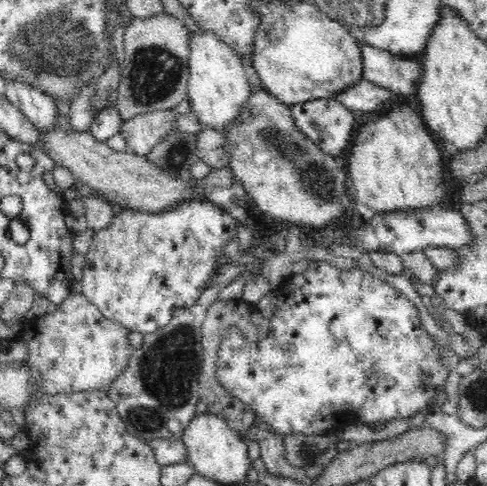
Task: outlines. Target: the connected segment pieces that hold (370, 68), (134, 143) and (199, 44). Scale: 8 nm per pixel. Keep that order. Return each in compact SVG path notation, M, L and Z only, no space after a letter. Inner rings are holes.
M370 45L358 47L362 55L362 78L399 96L416 94L422 78L420 63Z
M157 110L123 121L118 133L125 140L126 151L145 156L169 130L170 114Z
M199 25L197 31L190 32L187 98L193 113L205 127L222 132L226 124L238 118L238 112L250 94L247 71L248 67L242 57L221 38Z

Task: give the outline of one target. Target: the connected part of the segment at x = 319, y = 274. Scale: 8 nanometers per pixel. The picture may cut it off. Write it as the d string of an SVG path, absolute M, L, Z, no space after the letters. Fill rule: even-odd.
M312 261L309 267L302 273L291 275L288 277L281 285L279 285L275 290L274 294L276 295L276 311L270 318L270 330L269 335L258 341L248 341L246 338L243 338L243 331L238 327L226 327L222 330L222 340L220 340L220 344L218 344L218 360L216 360L216 372L214 372L214 377L216 377L216 381L226 389L226 392L232 396L234 399L238 399L242 401L242 403L248 405L252 411L254 411L254 422L252 422L252 427L266 427L270 433L274 433L274 435L280 435L284 437L284 440L287 436L294 435L315 435L315 434L325 434L330 430L342 430L348 424L356 424L356 423L364 423L366 426L372 422L382 422L382 420L394 420L394 418L410 418L410 416L414 416L420 410L424 410L426 406L430 406L430 411L433 409L436 398L436 386L444 386L444 382L446 382L446 374L448 371L444 369L444 364L440 359L440 352L436 347L436 344L432 341L433 337L424 329L419 320L419 312L415 305L404 295L400 293L396 288L388 285L387 282L382 279L375 278L371 273L365 271L364 269L340 269L339 267L330 266L325 261Z

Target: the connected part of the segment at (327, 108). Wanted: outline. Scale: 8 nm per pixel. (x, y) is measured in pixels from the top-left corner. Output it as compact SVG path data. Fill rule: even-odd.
M334 97L306 100L291 106L292 116L296 126L310 140L313 140L327 155L342 159L353 140L352 130L356 126L354 112L346 108Z

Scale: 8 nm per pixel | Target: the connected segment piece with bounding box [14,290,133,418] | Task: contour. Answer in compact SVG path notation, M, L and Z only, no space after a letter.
M79 290L73 291L64 298L55 308L50 308L44 316L36 316L30 322L20 322L18 336L14 336L14 341L22 342L27 346L27 354L24 358L16 362L20 369L32 371L32 390L30 398L24 406L24 417L27 408L43 396L54 396L55 394L102 391L106 390L116 378L120 376L126 364L132 348L128 345L129 330L121 327L120 324L107 320Z

